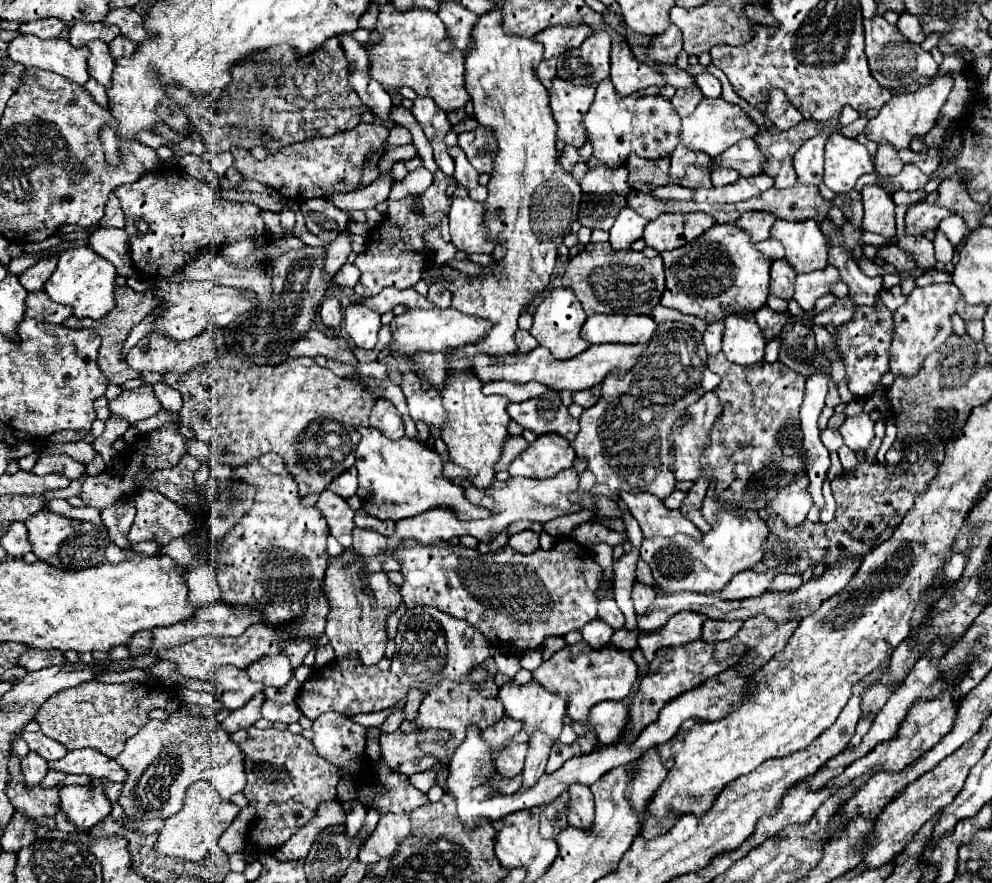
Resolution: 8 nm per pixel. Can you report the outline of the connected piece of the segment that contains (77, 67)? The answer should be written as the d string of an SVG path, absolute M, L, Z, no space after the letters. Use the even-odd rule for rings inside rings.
M20 35L10 43L8 53L16 63L24 67L46 69L78 85L84 85L90 79L88 73L90 49L88 47L76 49L64 37L40 39L36 35Z

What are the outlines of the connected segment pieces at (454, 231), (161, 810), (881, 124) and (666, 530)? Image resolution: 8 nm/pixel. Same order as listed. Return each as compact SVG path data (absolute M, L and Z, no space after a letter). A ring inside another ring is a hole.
M452 199L452 207L448 213L450 221L450 237L452 243L464 253L492 253L494 241L490 239L484 217L482 203L472 199Z
M186 709L168 715L166 723L156 719L146 723L134 737L128 739L116 761L128 771L118 797L126 821L172 817L176 811L180 811L188 787L198 779L212 783L222 799L230 799L246 785L240 747L230 741L230 735L222 731L214 717L194 719Z
M936 73L928 85L922 85L920 89L912 91L912 93L894 93L892 99L880 109L880 113L868 121L864 133L868 139L872 139L874 143L880 143L880 141L888 141L894 145L894 149L904 149L910 145L910 141L914 139L914 135L926 135L936 119L938 119L938 113L940 113L940 107L944 105L950 89L952 89L954 81L952 77L946 73L946 75L940 75Z
M622 493L620 495L632 517L640 523L644 537L674 537L676 533L686 533L696 541L702 533L694 523L690 523L678 509L670 511L650 493Z

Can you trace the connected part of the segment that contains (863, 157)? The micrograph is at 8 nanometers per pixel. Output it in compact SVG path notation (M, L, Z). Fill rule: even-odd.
M832 133L826 141L824 183L834 193L848 193L856 179L874 173L874 161L864 145L840 133Z

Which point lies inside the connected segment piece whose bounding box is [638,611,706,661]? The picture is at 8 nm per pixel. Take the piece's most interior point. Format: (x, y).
(685, 626)

